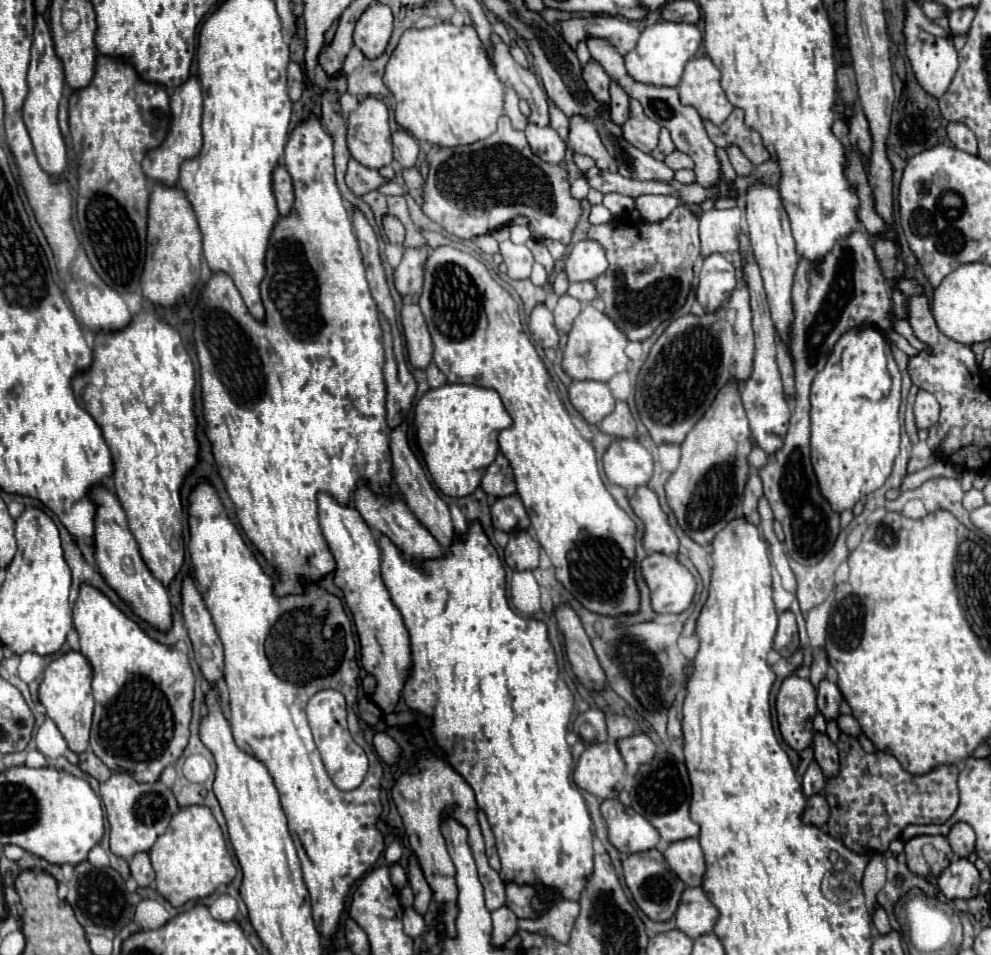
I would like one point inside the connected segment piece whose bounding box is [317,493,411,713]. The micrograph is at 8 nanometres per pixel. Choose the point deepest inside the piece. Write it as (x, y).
(385, 653)

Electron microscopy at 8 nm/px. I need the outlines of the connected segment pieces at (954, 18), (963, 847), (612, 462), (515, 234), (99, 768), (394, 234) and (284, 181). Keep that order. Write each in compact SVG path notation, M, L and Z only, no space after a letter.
M963 7L949 13L949 29L953 35L967 33L971 27L971 21L975 17L975 7Z
M955 823L947 839L957 857L969 857L975 851L975 831L967 823Z
M615 439L603 455L603 469L613 485L635 489L653 475L653 457L637 439Z
M511 223L509 225L509 231L511 231L511 241L513 243L527 243L531 239L531 231L525 227L525 225L515 225Z
M87 749L87 751L83 751L83 753L79 755L79 767L81 767L85 773L93 775L93 777L95 777L97 781L101 781L101 783L111 777L109 767L107 767L91 749Z
M387 215L387 217L385 217L385 221L383 221L383 231L385 231L385 235L387 235L387 239L389 239L389 243L391 243L391 245L395 245L395 247L403 247L405 227L401 225L401 221L399 221L399 219L395 219L395 217Z
M277 165L273 169L273 193L275 193L275 201L277 201L277 209L281 215L287 215L291 211L293 205L293 185L291 185L291 177L287 173L287 169L283 165Z

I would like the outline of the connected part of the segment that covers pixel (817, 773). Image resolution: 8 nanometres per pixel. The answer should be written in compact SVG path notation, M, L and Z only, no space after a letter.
M811 761L811 765L807 767L803 775L803 793L811 797L815 793L823 793L823 789L825 789L825 775L821 767L817 765L817 761Z

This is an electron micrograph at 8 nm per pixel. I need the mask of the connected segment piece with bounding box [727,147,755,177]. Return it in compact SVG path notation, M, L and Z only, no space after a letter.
M729 147L727 149L727 153L729 153L729 159L731 159L731 165L733 165L733 169L737 171L737 175L739 177L745 177L745 175L751 175L753 173L753 163L737 149L737 147Z

